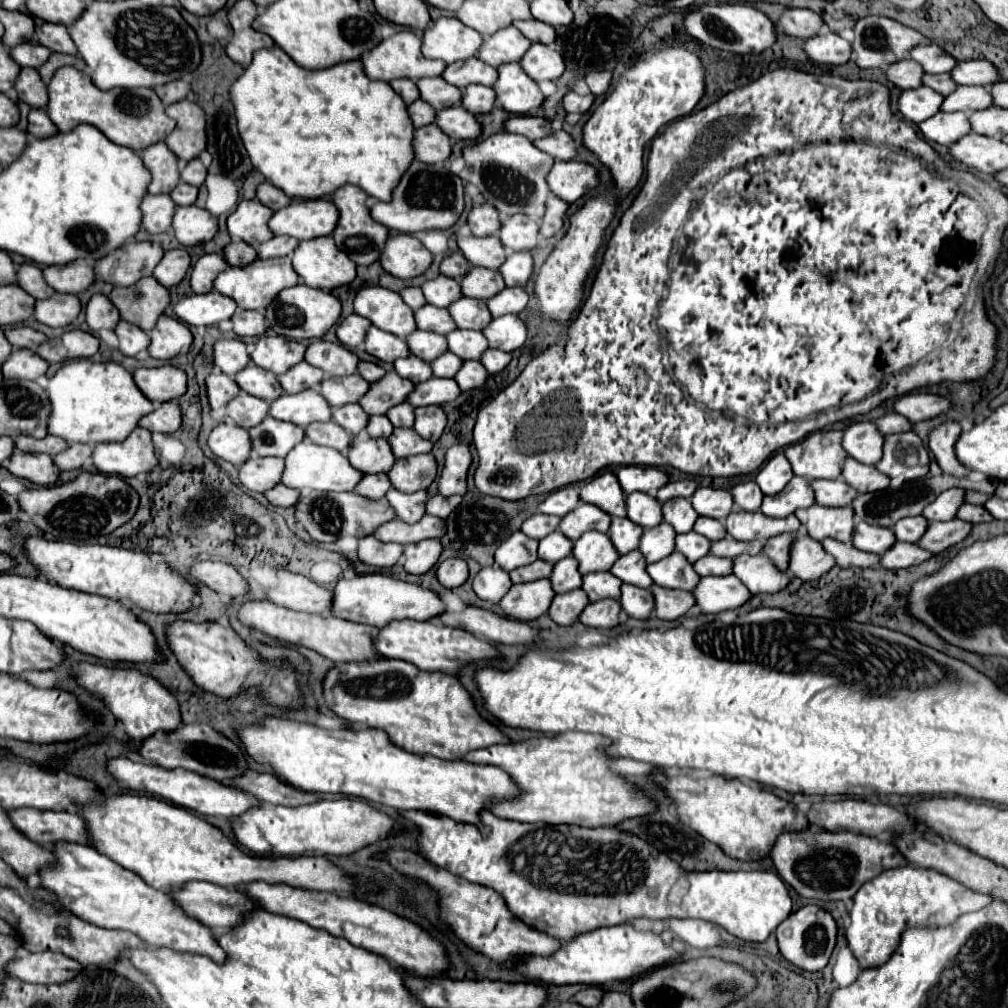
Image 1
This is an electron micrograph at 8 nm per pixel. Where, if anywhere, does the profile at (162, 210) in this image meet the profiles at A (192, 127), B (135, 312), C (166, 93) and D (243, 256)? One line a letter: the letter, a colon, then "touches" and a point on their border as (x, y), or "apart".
A: apart
B: apart
C: apart
D: apart

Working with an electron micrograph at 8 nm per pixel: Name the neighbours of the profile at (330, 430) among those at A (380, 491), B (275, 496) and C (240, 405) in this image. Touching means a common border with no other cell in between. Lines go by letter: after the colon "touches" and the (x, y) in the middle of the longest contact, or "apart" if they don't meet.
A: apart
B: apart
C: apart

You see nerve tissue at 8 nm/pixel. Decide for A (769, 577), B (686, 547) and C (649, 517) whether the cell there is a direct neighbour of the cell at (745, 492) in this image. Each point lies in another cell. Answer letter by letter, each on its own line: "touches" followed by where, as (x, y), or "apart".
A: apart
B: apart
C: apart

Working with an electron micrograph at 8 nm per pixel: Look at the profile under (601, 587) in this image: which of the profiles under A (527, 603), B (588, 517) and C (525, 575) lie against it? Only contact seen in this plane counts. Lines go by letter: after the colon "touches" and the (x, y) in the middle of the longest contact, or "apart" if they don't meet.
A: apart
B: apart
C: apart

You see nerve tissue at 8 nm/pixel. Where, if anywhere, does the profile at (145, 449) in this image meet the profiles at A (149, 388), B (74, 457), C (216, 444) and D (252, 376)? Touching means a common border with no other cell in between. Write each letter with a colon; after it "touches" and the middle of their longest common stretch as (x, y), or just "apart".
A: apart
B: touches (92, 454)
C: apart
D: apart

